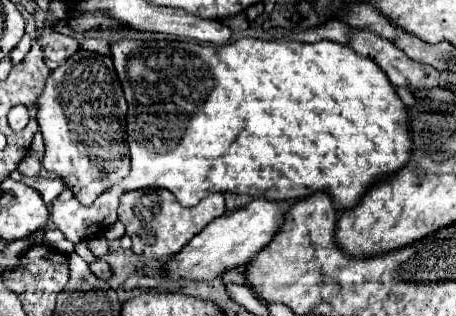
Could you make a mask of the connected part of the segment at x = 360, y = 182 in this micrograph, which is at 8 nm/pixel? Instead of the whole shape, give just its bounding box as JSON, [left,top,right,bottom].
[52,38,414,242]

